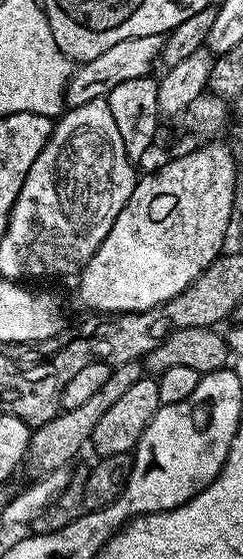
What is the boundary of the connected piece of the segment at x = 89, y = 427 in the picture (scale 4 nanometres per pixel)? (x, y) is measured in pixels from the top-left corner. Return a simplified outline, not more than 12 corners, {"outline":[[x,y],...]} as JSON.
{"outline":[[141,361],[110,368],[80,407],[36,426],[27,465],[66,468],[90,444],[95,423],[143,376]]}

